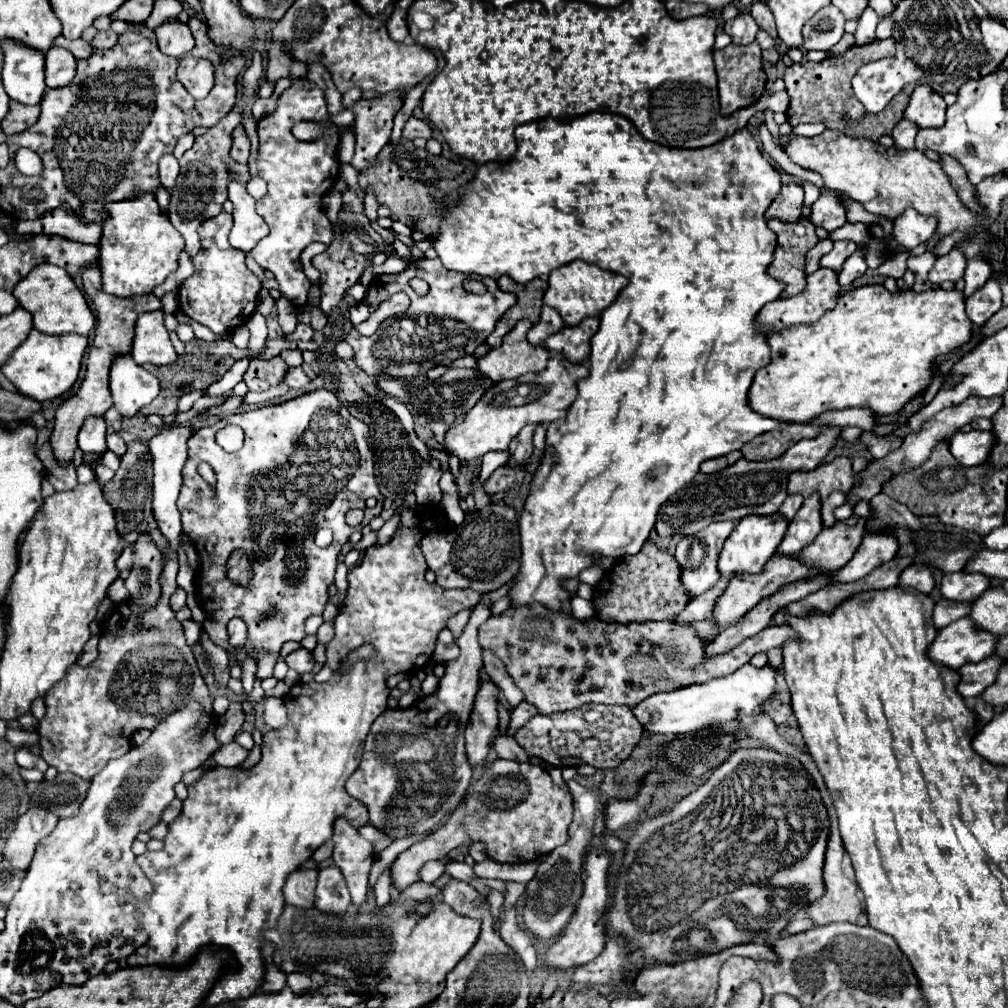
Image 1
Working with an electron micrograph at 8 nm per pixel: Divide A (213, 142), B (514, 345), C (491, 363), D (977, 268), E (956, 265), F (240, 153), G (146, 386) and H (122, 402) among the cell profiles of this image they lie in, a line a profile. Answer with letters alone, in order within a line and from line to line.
A
B C
D
E
F
G H

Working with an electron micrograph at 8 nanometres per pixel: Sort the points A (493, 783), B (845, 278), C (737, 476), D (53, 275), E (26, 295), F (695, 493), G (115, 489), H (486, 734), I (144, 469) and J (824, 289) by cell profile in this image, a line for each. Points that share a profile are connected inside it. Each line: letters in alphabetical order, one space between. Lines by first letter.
A
B
C F
D E
G I
H
J

